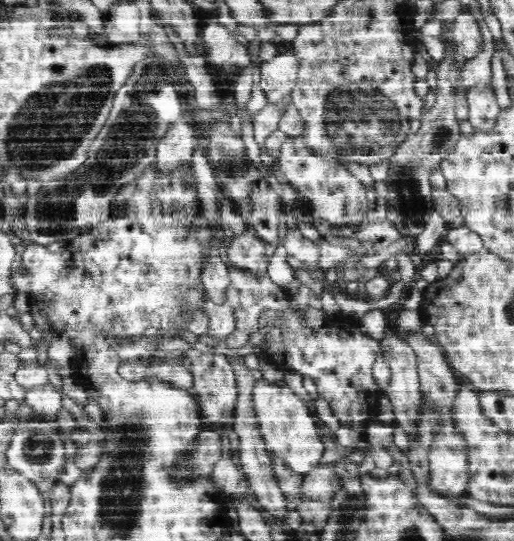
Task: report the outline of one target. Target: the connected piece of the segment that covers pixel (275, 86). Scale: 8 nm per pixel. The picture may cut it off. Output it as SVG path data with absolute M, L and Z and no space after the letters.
M293 51L281 52L275 58L262 61L260 67L260 86L267 104L281 105L292 92L297 78L297 57Z

